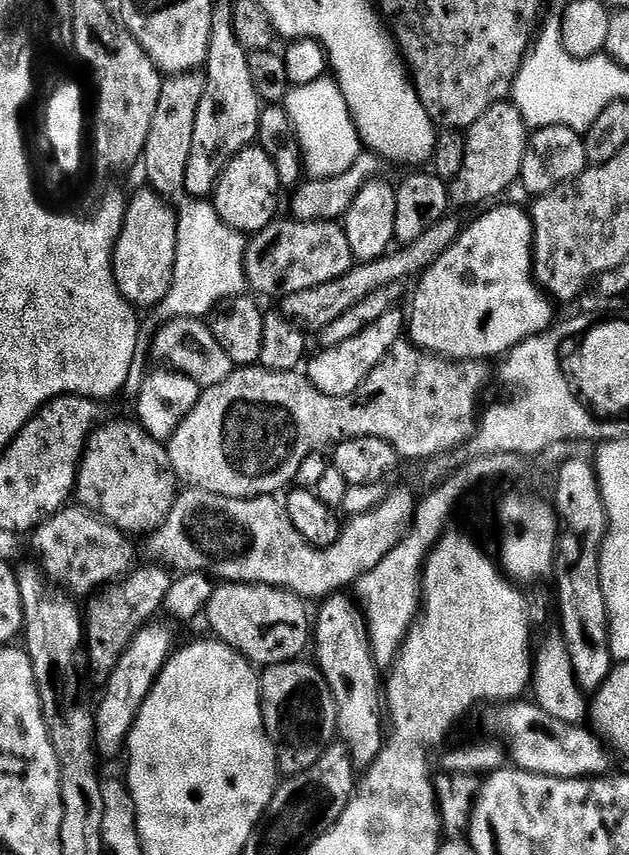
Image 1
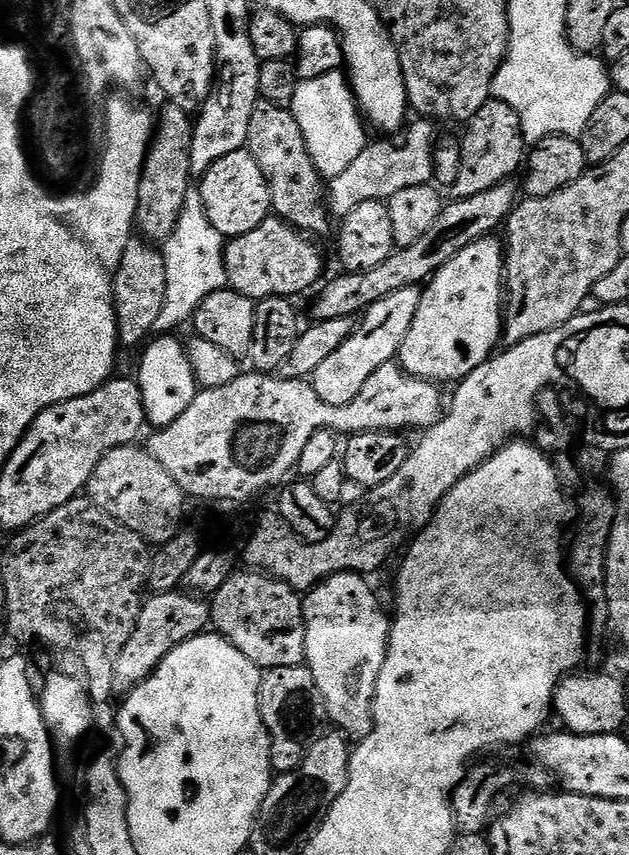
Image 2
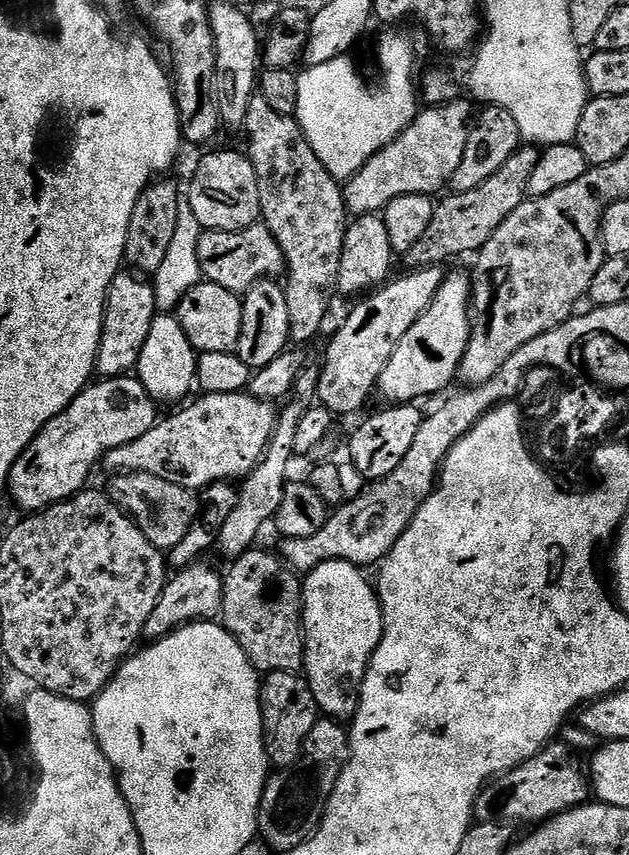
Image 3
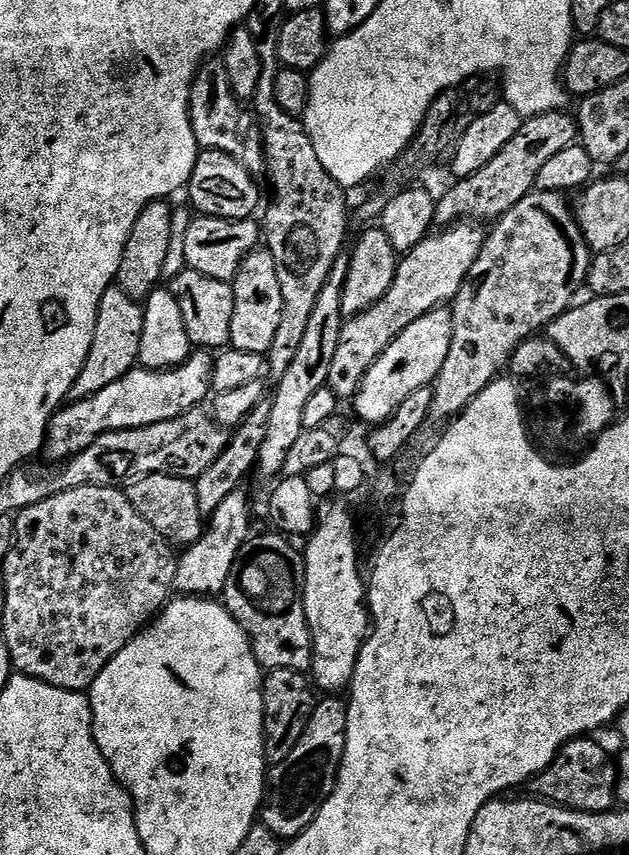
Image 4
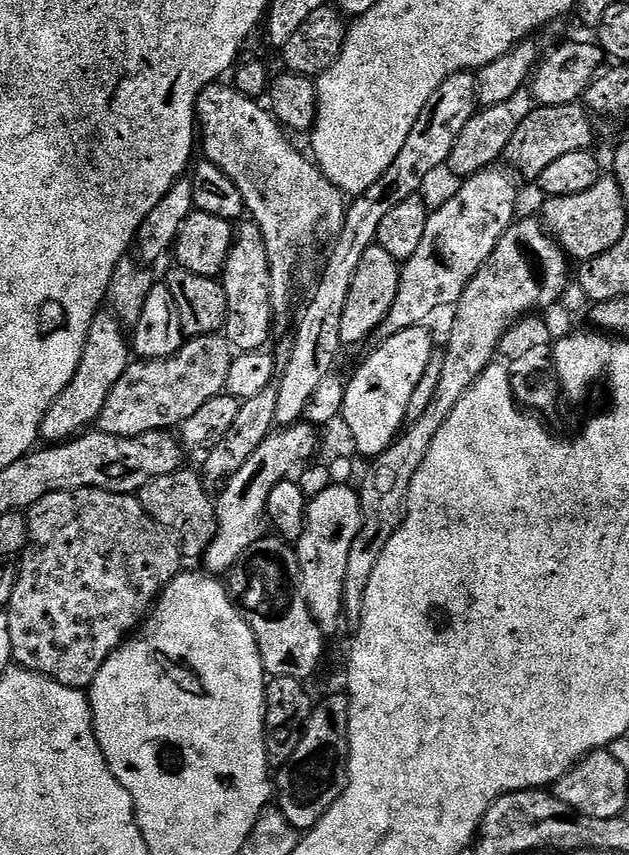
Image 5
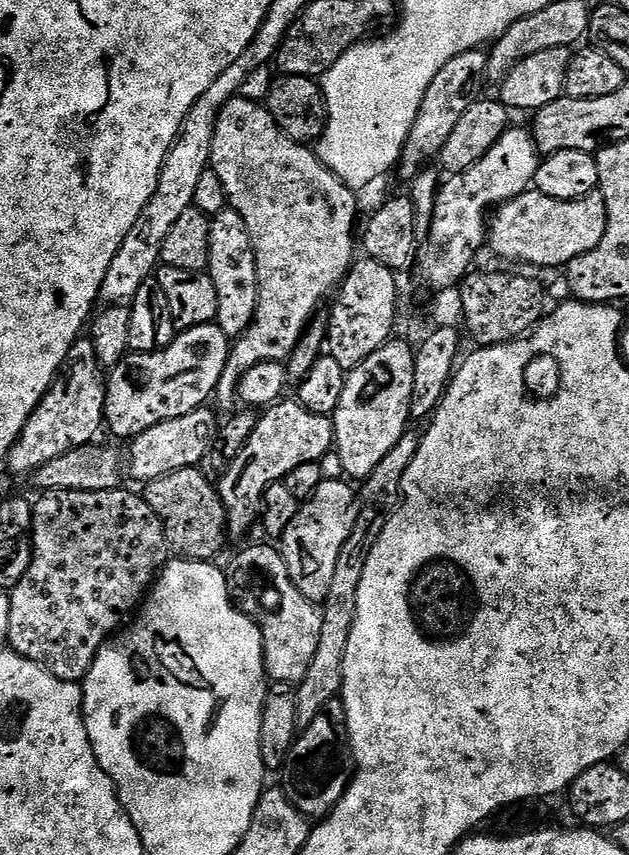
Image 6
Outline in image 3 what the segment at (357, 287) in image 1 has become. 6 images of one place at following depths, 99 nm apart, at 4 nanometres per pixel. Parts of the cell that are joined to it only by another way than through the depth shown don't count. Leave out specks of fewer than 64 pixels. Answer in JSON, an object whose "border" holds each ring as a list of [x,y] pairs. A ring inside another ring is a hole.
{"border":[[[521,146],[510,162],[506,162],[506,166],[502,166],[494,178],[486,178],[482,186],[445,195],[445,200],[436,204],[434,218],[426,234],[422,234],[420,241],[409,252],[403,253],[405,269],[435,268],[447,265],[447,260],[455,256],[464,256],[467,252],[479,253],[480,248],[486,246],[490,238],[494,238],[494,230],[498,230],[498,226],[502,226],[502,222],[506,222],[506,218],[510,218],[510,214],[514,214],[514,210],[518,210],[518,206],[529,199],[530,178],[538,166],[541,153],[539,147]]]}

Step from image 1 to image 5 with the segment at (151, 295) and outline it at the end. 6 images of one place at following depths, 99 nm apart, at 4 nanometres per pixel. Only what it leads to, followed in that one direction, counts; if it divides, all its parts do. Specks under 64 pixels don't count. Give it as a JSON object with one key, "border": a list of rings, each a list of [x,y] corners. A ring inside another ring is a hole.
{"border":[[[111,311],[97,312],[96,317],[90,322],[90,330],[86,334],[86,342],[74,378],[66,386],[66,390],[58,394],[50,410],[46,410],[40,426],[39,439],[49,445],[59,444],[91,429],[95,425],[92,423],[95,420],[97,423],[103,417],[110,390],[128,368],[130,363],[128,352],[130,356],[130,340],[126,335],[125,325],[121,324]]]}

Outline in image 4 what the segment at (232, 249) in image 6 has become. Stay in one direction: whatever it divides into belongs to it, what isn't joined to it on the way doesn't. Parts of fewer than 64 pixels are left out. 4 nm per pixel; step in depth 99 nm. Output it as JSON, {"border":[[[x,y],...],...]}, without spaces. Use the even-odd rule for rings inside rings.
{"border":[[[266,250],[251,252],[230,283],[234,290],[234,319],[230,321],[230,347],[234,350],[246,350],[246,354],[264,356],[274,343],[274,333],[278,331],[282,319],[282,289],[278,283],[274,258]]]}

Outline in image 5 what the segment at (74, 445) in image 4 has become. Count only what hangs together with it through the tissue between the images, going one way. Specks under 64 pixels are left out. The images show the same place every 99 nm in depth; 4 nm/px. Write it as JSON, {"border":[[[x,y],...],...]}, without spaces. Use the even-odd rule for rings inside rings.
{"border":[[[194,336],[165,360],[141,360],[129,363],[106,398],[102,417],[103,431],[112,436],[141,436],[147,432],[172,430],[184,424],[194,410],[210,398],[221,395],[226,374],[234,359],[234,349],[227,336]]]}

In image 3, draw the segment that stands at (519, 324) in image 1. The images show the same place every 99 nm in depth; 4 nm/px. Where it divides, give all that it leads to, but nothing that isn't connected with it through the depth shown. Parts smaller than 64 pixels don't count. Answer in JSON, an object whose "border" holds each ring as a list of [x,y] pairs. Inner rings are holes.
{"border":[[[449,271],[445,275],[438,294],[434,294],[434,302],[430,302],[426,314],[422,314],[422,318],[418,318],[418,322],[414,322],[414,326],[406,330],[406,338],[398,342],[398,350],[394,350],[386,370],[382,370],[378,392],[379,395],[384,395],[388,402],[420,402],[423,396],[432,396],[435,392],[442,391],[452,379],[457,379],[460,363],[468,349],[468,339],[472,336],[470,309],[473,283],[473,277],[469,273],[467,276],[464,272]]]}

